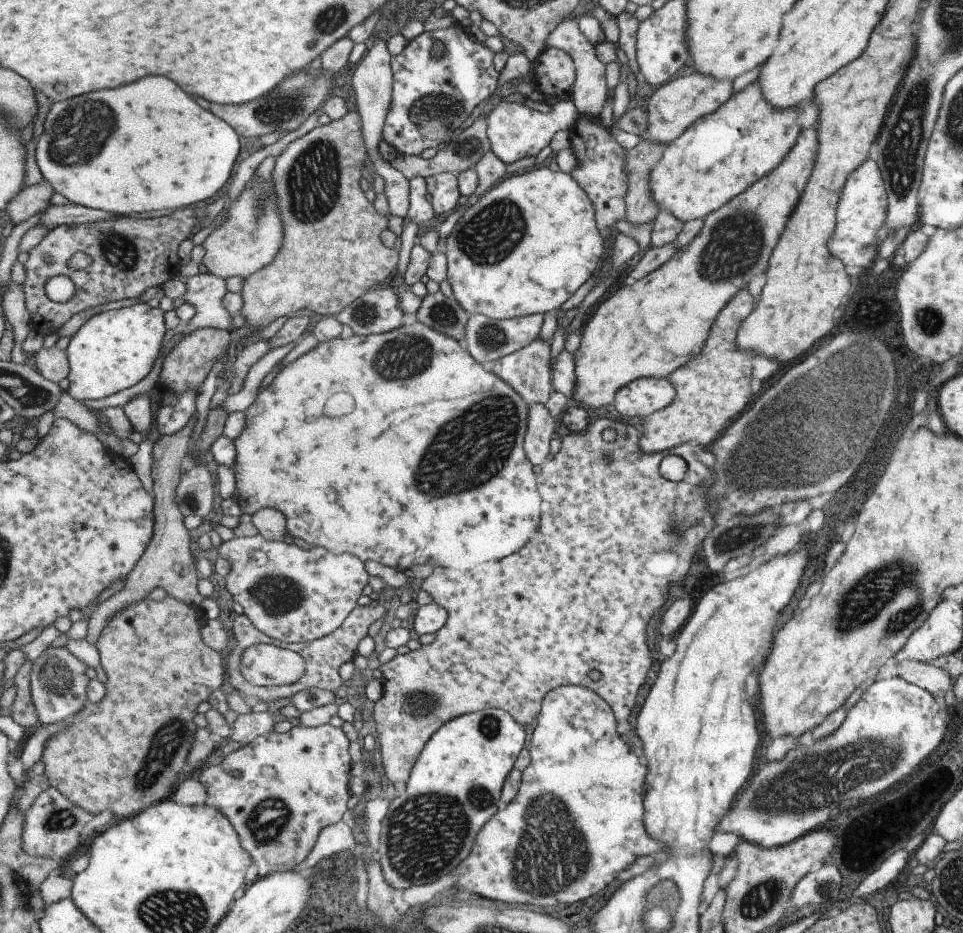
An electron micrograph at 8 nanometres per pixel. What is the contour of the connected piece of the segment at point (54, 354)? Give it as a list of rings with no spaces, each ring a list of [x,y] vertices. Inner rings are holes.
[[[41,348],[39,352],[33,354],[37,372],[41,376],[49,376],[51,382],[61,382],[69,380],[71,374],[71,362],[69,362],[69,352],[59,350],[59,348]]]

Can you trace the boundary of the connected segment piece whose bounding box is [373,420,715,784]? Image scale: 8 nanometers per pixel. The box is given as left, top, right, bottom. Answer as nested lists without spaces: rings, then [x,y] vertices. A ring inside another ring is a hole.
[[[595,420],[591,426],[587,426],[585,432],[563,436],[559,454],[553,456],[545,466],[541,466],[541,474],[539,474],[539,490],[543,494],[541,526],[539,526],[539,534],[535,534],[535,538],[531,538],[531,542],[527,542],[527,548],[523,548],[507,558],[501,558],[499,562],[487,562],[485,566],[477,566],[475,570],[435,566],[435,572],[423,582],[423,590],[433,598],[433,602],[441,604],[449,612],[449,620],[447,620],[447,626],[443,626],[443,630],[439,630],[439,634],[431,646],[425,646],[417,652],[409,652],[407,656],[395,656],[391,662],[387,662],[383,668],[379,668],[383,674],[383,698],[375,704],[373,718],[377,724],[377,732],[379,732],[383,768],[385,768],[387,780],[391,784],[393,782],[401,782],[401,784],[411,782],[415,764],[423,756],[423,750],[427,750],[427,742],[431,742],[431,738],[435,738],[435,734],[439,734],[439,730],[443,730],[443,726],[447,726],[447,722],[451,722],[459,716],[465,716],[465,714],[481,712],[481,710],[505,710],[507,714],[511,714],[511,718],[515,718],[515,722],[523,722],[523,726],[535,724],[539,720],[539,714],[543,712],[543,702],[545,702],[547,694],[551,694],[553,690],[559,690],[563,686],[579,686],[579,688],[593,690],[615,710],[615,718],[619,718],[619,722],[623,722],[627,718],[629,708],[635,702],[635,692],[643,684],[649,664],[651,664],[647,644],[645,644],[647,622],[653,616],[653,612],[657,612],[667,602],[669,586],[673,582],[683,580],[683,576],[687,574],[687,568],[691,564],[691,558],[695,556],[695,550],[701,548],[703,538],[715,526],[715,514],[709,510],[711,504],[707,504],[709,488],[697,490],[699,482],[709,480],[709,470],[697,460],[699,448],[695,444],[681,444],[681,446],[671,448],[669,452],[663,452],[663,454],[645,454],[645,452],[639,452],[639,440],[641,440],[639,430],[635,430],[633,426],[625,426],[623,422],[611,422],[611,420]],[[605,428],[615,430],[615,440],[605,442],[601,438],[601,432]],[[603,454],[609,454],[607,462],[601,458]],[[669,454],[683,458],[687,464],[687,472],[681,482],[667,482],[657,472],[659,462]],[[591,670],[599,670],[601,676],[597,680],[591,680],[589,678]]]

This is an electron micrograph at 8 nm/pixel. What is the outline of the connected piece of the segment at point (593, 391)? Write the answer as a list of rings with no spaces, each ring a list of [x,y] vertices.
[[[817,124],[799,130],[795,144],[783,156],[779,166],[763,176],[759,182],[751,184],[747,190],[731,198],[725,206],[711,212],[703,220],[703,228],[699,234],[681,250],[673,254],[673,258],[663,264],[659,270],[647,274],[645,278],[633,282],[631,288],[619,286],[613,294],[599,302],[595,312],[589,316],[585,326],[581,326],[581,342],[573,356],[575,366],[575,384],[571,402],[579,402],[581,406],[599,408],[615,402],[615,394],[633,380],[639,378],[659,378],[665,380],[669,372],[673,374],[675,368],[689,362],[693,356],[701,354],[707,344],[707,334],[717,318],[717,314],[739,294],[739,290],[749,286],[749,280],[757,276],[761,270],[769,266],[769,256],[779,242],[791,212],[795,210],[805,184],[811,176],[815,152],[817,152]]]

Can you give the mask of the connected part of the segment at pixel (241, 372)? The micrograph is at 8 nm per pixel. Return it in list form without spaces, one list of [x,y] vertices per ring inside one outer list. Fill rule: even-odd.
[[[259,340],[255,344],[249,344],[245,346],[237,358],[235,358],[235,370],[233,370],[233,380],[231,380],[231,388],[227,390],[227,396],[235,396],[241,392],[243,388],[243,382],[247,380],[249,376],[249,370],[253,364],[257,364],[267,352],[271,350],[271,340]]]

